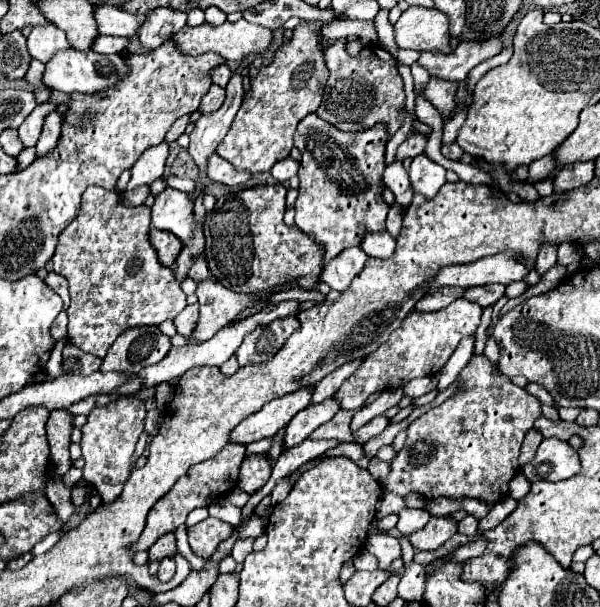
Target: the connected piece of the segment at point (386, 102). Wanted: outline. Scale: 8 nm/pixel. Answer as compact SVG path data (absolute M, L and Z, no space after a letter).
M344 42L326 46L324 60L330 70L330 78L316 114L344 132L362 132L376 124L386 124L388 138L392 138L402 128L400 110L404 110L406 100L402 76L398 74L398 60L380 44L366 44L358 56L350 56Z

